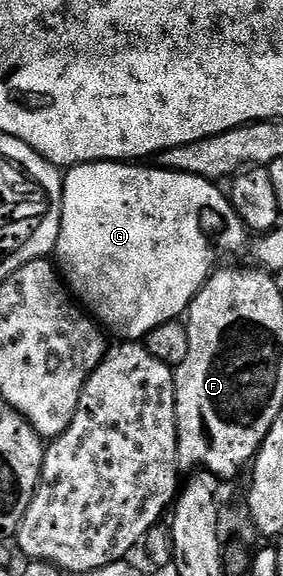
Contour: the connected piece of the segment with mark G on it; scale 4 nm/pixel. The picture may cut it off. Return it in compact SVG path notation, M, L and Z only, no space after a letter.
M98 161L96 163L79 163L76 167L70 167L63 175L63 197L61 198L61 228L57 238L57 249L55 252L55 263L59 268L59 274L67 284L68 290L75 296L76 302L102 328L114 331L121 335L125 341L144 340L145 334L167 321L184 316L189 310L189 302L197 296L197 290L208 281L215 268L228 255L241 255L245 246L251 238L241 218L235 213L229 196L224 190L220 191L218 184L211 179L195 177L191 173L179 173L178 171L167 171L160 165L145 167L149 165L138 165L133 161Z

